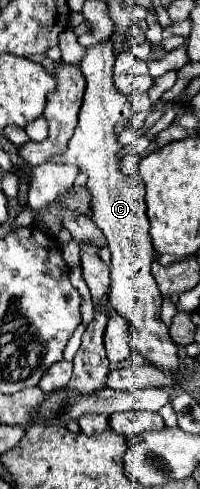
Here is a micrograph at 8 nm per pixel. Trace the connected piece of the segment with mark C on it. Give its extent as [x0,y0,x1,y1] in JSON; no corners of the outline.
[54,41,178,375]

